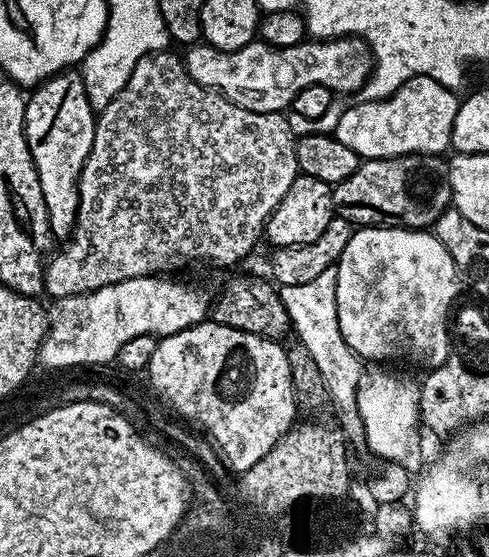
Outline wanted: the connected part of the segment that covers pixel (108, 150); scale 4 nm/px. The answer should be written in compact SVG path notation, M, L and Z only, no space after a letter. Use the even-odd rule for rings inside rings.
M172 50L153 52L151 56L143 56L134 66L126 86L110 102L110 106L99 109L96 118L96 133L94 146L82 166L80 175L80 201L76 225L72 228L70 239L56 257L47 261L44 270L44 292L52 298L61 300L74 294L86 294L98 290L102 286L117 284L139 276L155 276L157 274L172 274L175 268L180 268L184 260L205 260L208 264L236 264L244 260L252 252L256 239L263 237L269 216L282 202L286 190L294 182L298 174L296 167L296 140L292 136L292 128L288 125L287 115L278 112L255 112L242 106L234 106L222 94L203 88L190 78L184 69L183 59L175 56Z

